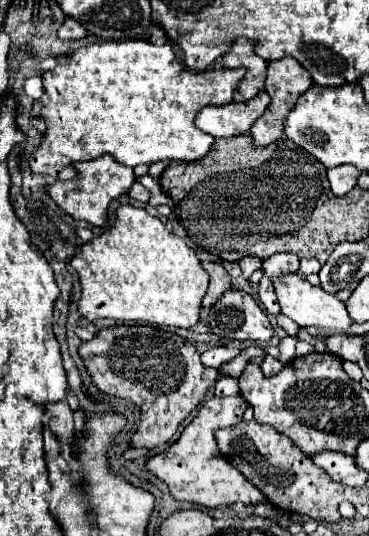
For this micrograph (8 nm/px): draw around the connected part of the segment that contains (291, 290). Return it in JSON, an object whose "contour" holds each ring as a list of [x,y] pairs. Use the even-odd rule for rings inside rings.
{"contour":[[[298,274],[274,276],[272,284],[274,284],[278,304],[280,304],[280,312],[284,316],[288,316],[290,320],[294,320],[298,326],[302,326],[302,328],[316,326],[316,328],[322,328],[328,332],[348,332],[352,320],[346,312],[344,302],[340,302],[334,294],[324,292],[320,286],[312,286],[306,278],[300,278]]]}

